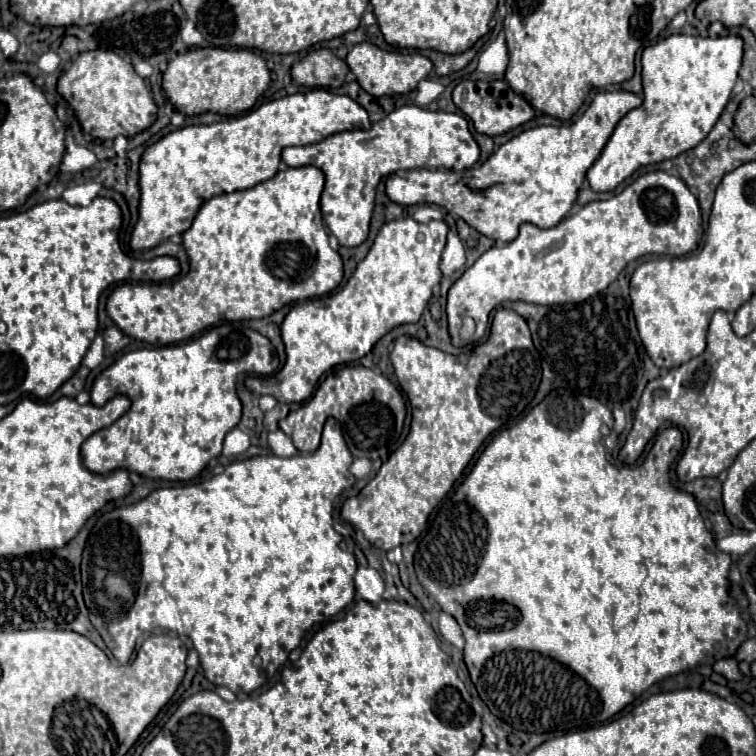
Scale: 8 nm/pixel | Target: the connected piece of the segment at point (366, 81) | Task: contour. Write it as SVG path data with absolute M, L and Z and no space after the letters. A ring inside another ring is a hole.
M358 43L350 49L346 57L346 65L350 73L354 73L356 83L368 91L370 95L382 97L382 95L396 95L396 93L410 93L416 89L418 81L426 79L432 71L432 63L428 57L420 53L388 53L378 49L372 43Z

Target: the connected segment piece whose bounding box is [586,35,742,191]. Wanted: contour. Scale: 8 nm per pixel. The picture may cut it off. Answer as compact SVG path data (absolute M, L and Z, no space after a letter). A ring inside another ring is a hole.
M670 35L642 53L644 103L626 113L586 179L592 191L614 191L636 169L672 159L696 147L730 101L742 65L742 37Z

